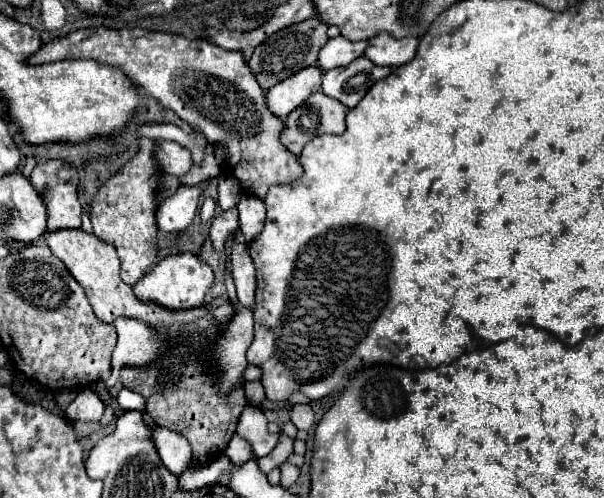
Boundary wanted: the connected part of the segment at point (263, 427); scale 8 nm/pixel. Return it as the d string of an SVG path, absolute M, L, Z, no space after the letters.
M245 405L245 409L241 411L235 433L239 437L243 437L245 441L249 441L257 459L267 455L277 445L277 439L279 439L277 435L269 435L267 419L265 419L263 411L255 405Z

